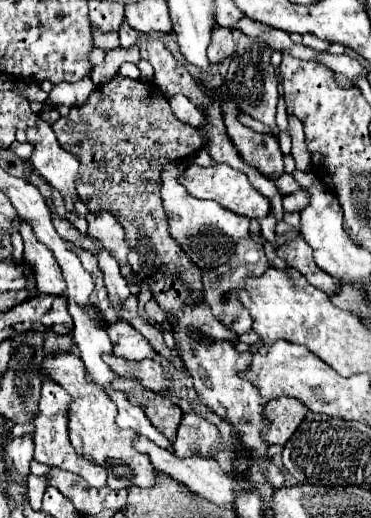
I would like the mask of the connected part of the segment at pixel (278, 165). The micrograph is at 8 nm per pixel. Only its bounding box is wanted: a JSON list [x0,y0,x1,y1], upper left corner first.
[220,86,284,178]

